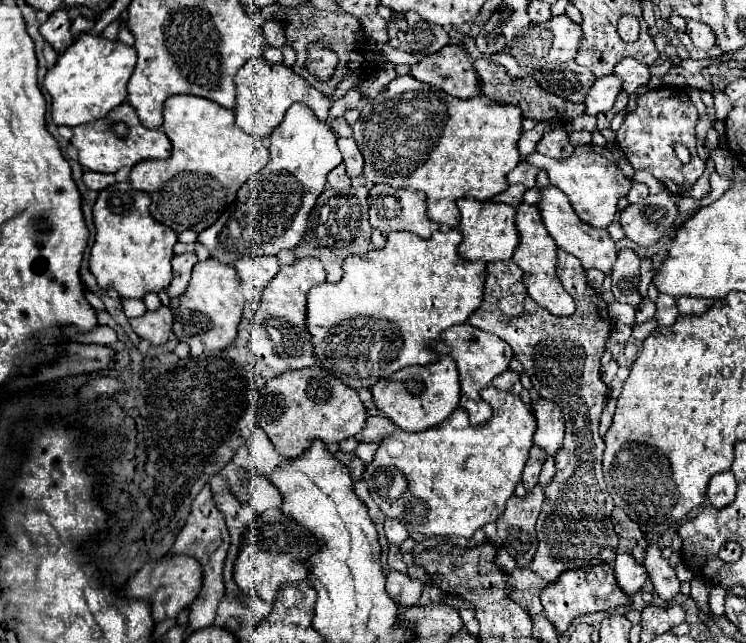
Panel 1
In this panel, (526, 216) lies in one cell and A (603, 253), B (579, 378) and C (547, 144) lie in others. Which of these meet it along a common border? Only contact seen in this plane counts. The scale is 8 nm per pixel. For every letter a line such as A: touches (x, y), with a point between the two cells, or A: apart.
A: touches (546, 228)
B: touches (558, 279)
C: apart

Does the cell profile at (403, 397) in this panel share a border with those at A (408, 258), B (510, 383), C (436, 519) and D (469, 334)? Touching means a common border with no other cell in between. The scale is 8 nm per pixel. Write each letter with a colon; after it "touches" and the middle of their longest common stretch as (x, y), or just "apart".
A: touches (408, 366)
B: apart
C: touches (428, 428)
D: touches (458, 377)

